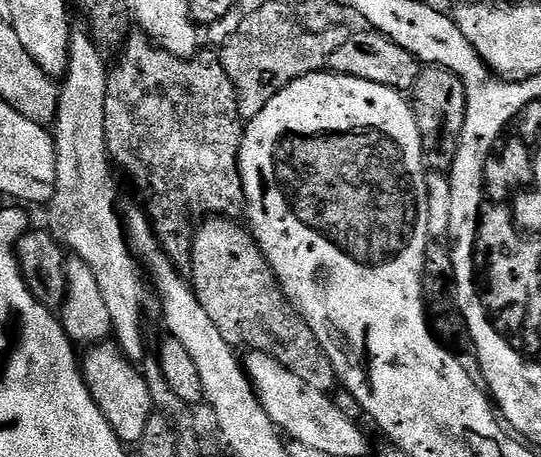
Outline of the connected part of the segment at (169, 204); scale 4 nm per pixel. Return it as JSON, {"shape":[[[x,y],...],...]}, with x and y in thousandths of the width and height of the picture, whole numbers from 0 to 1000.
{"shape":[[[257,68],[238,70],[235,90],[220,109],[222,127],[214,144],[205,144],[200,162],[200,188],[196,190],[196,313],[200,315],[201,346],[211,354],[213,368],[222,370],[251,403],[255,420],[266,429],[262,455],[274,468],[274,481],[281,488],[281,501],[288,521],[296,525],[296,538],[307,549],[307,558],[325,586],[340,593],[355,575],[355,521],[362,516],[364,492],[379,479],[394,475],[420,475],[444,479],[453,473],[455,451],[451,444],[451,411],[447,409],[447,383],[444,381],[444,315],[451,302],[453,267],[444,260],[440,225],[433,182],[425,182],[425,164],[407,142],[405,123],[397,114],[372,114],[360,125],[323,125],[307,112],[299,112],[290,98]]]}

